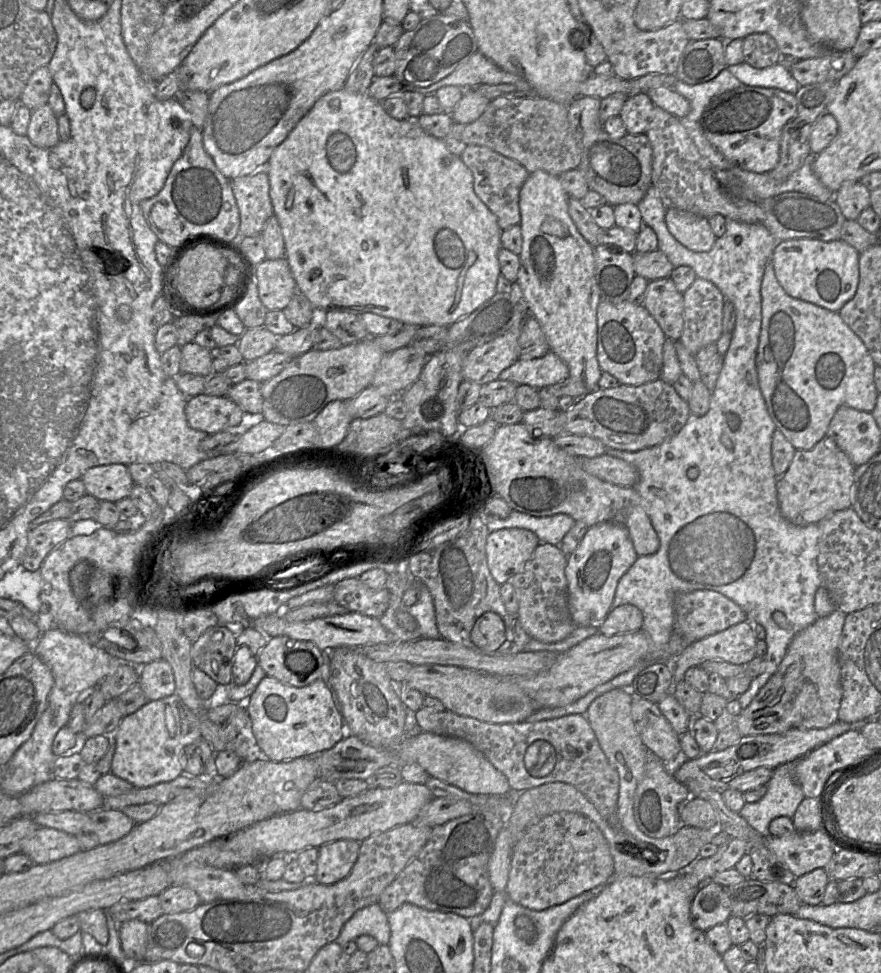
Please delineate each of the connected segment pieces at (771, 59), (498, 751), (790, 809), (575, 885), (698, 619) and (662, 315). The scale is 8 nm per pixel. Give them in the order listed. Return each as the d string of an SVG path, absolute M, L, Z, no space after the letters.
M754 33L743 39L744 62L757 69L764 69L781 59L776 41L767 33Z
M423 706L415 716L424 732L456 737L472 744L507 778L513 793L520 794L546 783L567 783L594 805L608 825L613 828L619 824L619 775L607 760L585 715L572 714L533 723L495 724Z
M787 762L775 768L766 784L764 797L754 803L745 803L739 812L764 837L771 835L769 824L773 819L781 816L792 819L805 798L801 787L794 781L795 762Z
M557 812L533 825L512 847L507 900L542 911L562 904L592 888L602 888L615 877L610 847L598 826L574 812Z
M695 590L678 594L674 599L674 614L674 631L688 643L693 643L748 620L747 614L738 604L713 590Z
M670 277L649 281L643 306L667 338L680 339L684 327L684 298Z

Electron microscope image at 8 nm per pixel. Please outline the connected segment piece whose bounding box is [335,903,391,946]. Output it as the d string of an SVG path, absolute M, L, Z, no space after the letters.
M378 903L356 911L344 924L335 941L341 946L349 941L355 941L361 935L373 936L380 945L389 945L391 929L388 915Z

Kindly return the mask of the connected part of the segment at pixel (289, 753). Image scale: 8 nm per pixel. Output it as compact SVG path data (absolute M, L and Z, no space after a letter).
M265 676L245 703L251 730L263 756L273 762L315 756L334 747L343 737L343 718L323 679L302 687L290 687Z

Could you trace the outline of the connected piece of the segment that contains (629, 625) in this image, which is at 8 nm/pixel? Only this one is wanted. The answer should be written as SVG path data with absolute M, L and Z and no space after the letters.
M632 604L620 605L609 612L599 626L599 632L605 636L635 632L642 629L643 614Z

